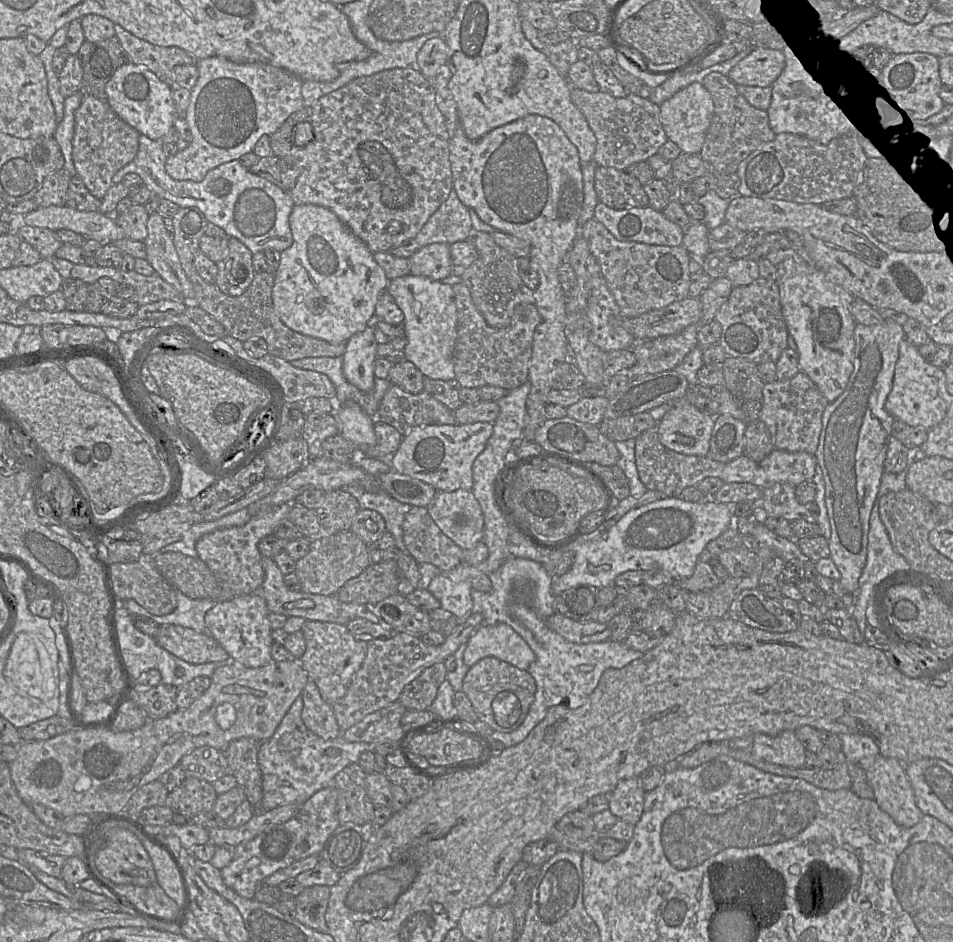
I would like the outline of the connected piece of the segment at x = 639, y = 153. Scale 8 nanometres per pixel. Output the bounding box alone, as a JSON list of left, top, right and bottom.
[570,88,668,170]

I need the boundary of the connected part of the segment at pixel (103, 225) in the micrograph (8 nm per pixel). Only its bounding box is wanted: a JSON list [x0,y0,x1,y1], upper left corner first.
[23,205,125,246]

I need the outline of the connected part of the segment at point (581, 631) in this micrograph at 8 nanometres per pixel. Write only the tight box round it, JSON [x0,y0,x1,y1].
[545,612,611,644]

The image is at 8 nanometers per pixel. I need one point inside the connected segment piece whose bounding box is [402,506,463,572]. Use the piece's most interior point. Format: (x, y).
(425, 542)

